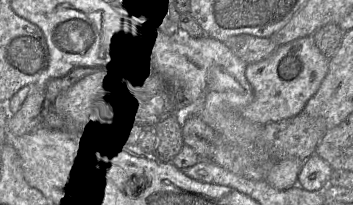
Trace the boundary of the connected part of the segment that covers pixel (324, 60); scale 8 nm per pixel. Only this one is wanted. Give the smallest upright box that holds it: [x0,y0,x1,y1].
[241,36,329,125]

